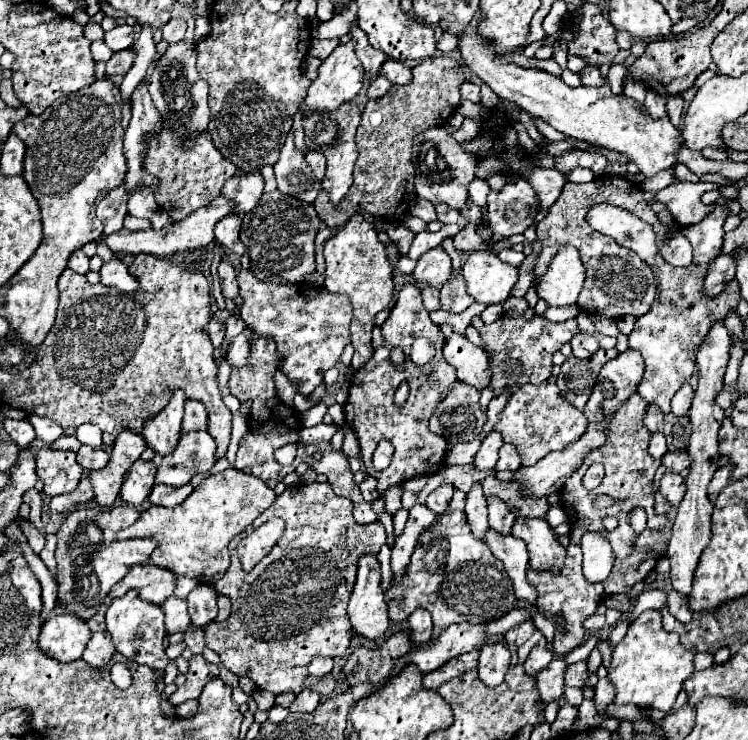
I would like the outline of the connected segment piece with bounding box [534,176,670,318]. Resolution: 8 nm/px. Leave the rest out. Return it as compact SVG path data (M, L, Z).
M598 176L596 180L586 182L586 184L568 182L562 188L560 198L550 206L548 216L542 222L538 222L538 226L536 226L536 236L542 242L542 250L538 256L540 266L536 264L534 276L538 280L540 268L544 268L544 264L550 262L550 258L558 252L560 246L572 244L578 248L582 264L586 268L586 280L584 280L584 288L580 292L578 308L590 316L608 316L608 318L620 318L626 314L642 316L650 310L654 296L656 296L652 268L648 264L644 264L634 252L618 246L608 236L590 228L590 224L586 222L586 212L598 202L610 202L610 204L626 208L634 214L642 214L644 222L656 222L656 226L670 226L670 224L662 224L658 220L658 214L652 210L650 202L646 202L646 198L644 198L644 190L640 186L636 188L634 182L630 182L622 176L612 176L612 178Z

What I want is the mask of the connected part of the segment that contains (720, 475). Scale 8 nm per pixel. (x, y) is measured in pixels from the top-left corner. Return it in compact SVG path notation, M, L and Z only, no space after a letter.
M726 464L726 466L722 466L722 468L718 468L714 472L714 478L710 480L710 486L708 486L708 498L710 498L710 502L716 502L722 486L728 484L730 472L732 472L732 464Z

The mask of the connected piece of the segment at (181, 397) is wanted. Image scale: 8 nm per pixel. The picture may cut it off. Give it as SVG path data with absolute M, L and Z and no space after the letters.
M174 390L174 396L166 404L166 408L146 418L144 422L142 436L146 438L148 446L160 456L166 456L176 448L180 436L180 424L184 416L184 402L186 402L186 394L182 390Z

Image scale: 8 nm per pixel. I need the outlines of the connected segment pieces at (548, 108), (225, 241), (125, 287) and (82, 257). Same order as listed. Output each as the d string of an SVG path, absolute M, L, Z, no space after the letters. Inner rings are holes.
M476 14L474 20L460 34L460 54L466 66L480 76L502 100L516 102L522 110L532 116L544 118L558 132L572 136L576 140L590 142L598 148L616 150L630 158L640 168L640 174L646 178L656 176L662 170L668 170L676 164L678 150L684 146L680 132L672 126L670 118L652 118L642 106L624 94L612 94L610 84L598 88L566 86L558 76L552 76L544 70L526 70L516 64L506 64L494 58L494 50L486 46L486 38L476 32L476 24L482 20L482 14Z
M232 214L232 216L226 216L226 218L222 218L222 220L216 224L216 230L214 230L214 234L216 234L216 240L218 240L222 246L226 246L228 250L236 252L238 256L242 256L242 254L246 252L244 244L238 240L240 226L242 226L240 218Z
M118 258L104 262L104 266L100 268L100 278L104 286L116 286L124 294L136 292L136 288L140 286L140 282L128 272L128 266Z
M76 250L70 258L68 258L68 268L78 272L78 274L86 274L88 272L88 256L82 250Z

